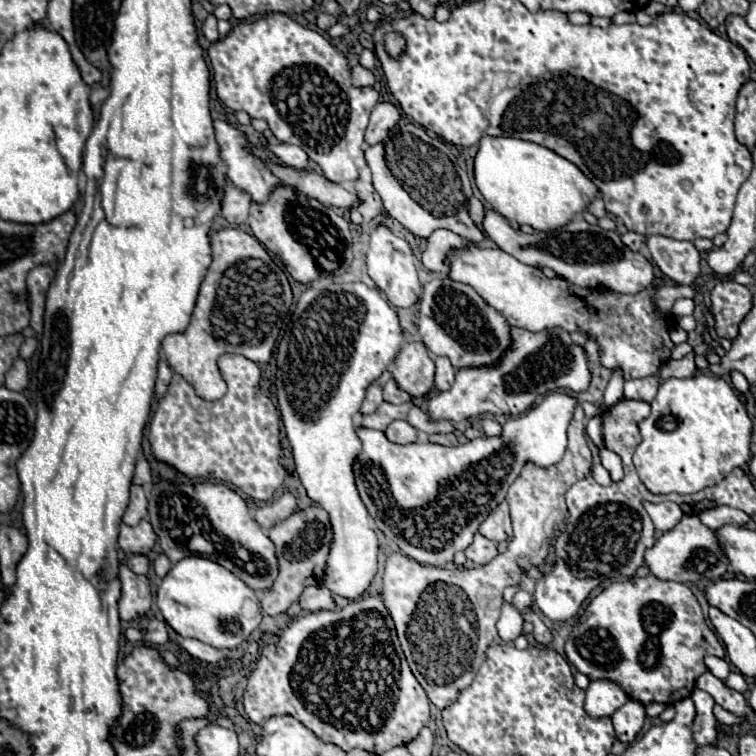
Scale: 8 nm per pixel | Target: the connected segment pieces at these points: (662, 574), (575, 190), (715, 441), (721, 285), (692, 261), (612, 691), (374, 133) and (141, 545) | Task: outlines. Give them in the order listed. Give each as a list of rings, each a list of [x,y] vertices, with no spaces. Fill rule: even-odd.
[[[684,514],[676,528],[660,534],[654,540],[652,548],[644,552],[644,564],[650,568],[660,580],[674,580],[674,582],[696,582],[696,580],[716,580],[724,576],[730,568],[724,550],[720,548],[714,532],[700,522],[696,514]]]
[[[484,136],[474,158],[474,176],[478,190],[496,212],[510,222],[530,224],[540,232],[562,228],[598,196],[598,188],[576,164],[564,160],[550,148],[520,138]]]
[[[698,374],[690,378],[668,378],[660,384],[652,400],[652,414],[640,424],[642,444],[636,448],[634,466],[640,480],[652,494],[694,494],[708,486],[720,484],[732,468],[744,466],[750,460],[752,420],[744,404],[734,394],[732,386],[714,374]]]
[[[720,280],[710,292],[712,312],[714,312],[714,330],[720,338],[734,340],[740,320],[752,308],[752,292],[744,286],[738,286],[734,280]]]
[[[650,236],[646,244],[654,264],[672,282],[690,286],[700,274],[700,254],[692,242],[680,242],[666,236]]]
[[[592,680],[586,690],[586,712],[594,718],[612,716],[622,704],[628,702],[628,694],[612,680]]]
[[[392,102],[376,104],[370,116],[370,124],[366,128],[366,142],[368,144],[382,142],[388,136],[390,128],[396,126],[398,120],[400,120],[400,110]]]
[[[142,520],[138,526],[128,526],[128,524],[120,524],[120,538],[118,538],[118,546],[124,552],[132,552],[132,554],[148,554],[152,550],[152,546],[156,544],[156,534],[150,526],[148,520]]]

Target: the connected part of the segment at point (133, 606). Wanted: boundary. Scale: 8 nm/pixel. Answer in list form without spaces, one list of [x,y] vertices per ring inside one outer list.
[[[126,564],[120,566],[120,580],[122,580],[122,598],[118,604],[120,618],[124,622],[132,622],[136,618],[146,618],[150,604],[152,604],[152,592],[150,592],[150,580],[144,574],[134,574]]]

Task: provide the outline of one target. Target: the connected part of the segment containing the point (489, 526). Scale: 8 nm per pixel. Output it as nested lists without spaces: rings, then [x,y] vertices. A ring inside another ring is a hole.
[[[502,502],[496,510],[490,512],[490,516],[482,522],[480,534],[494,542],[504,542],[512,538],[512,522],[508,514],[508,502]]]

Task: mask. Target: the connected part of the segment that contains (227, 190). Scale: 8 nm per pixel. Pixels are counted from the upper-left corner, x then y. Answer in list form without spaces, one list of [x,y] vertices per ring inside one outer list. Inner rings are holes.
[[[226,180],[226,184],[224,184],[224,200],[222,200],[220,214],[230,224],[240,226],[240,224],[246,222],[250,206],[252,206],[252,198],[248,196],[248,192],[240,192],[240,188],[236,188],[230,180]]]

